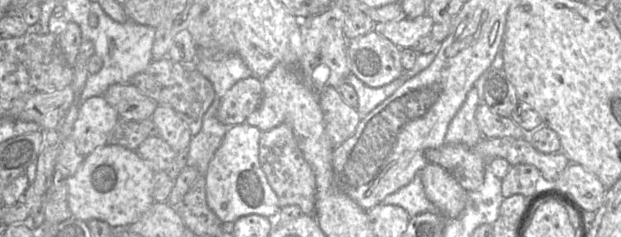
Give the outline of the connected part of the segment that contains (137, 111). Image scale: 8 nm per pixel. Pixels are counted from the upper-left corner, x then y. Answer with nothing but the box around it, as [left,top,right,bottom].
[103,83,158,122]

